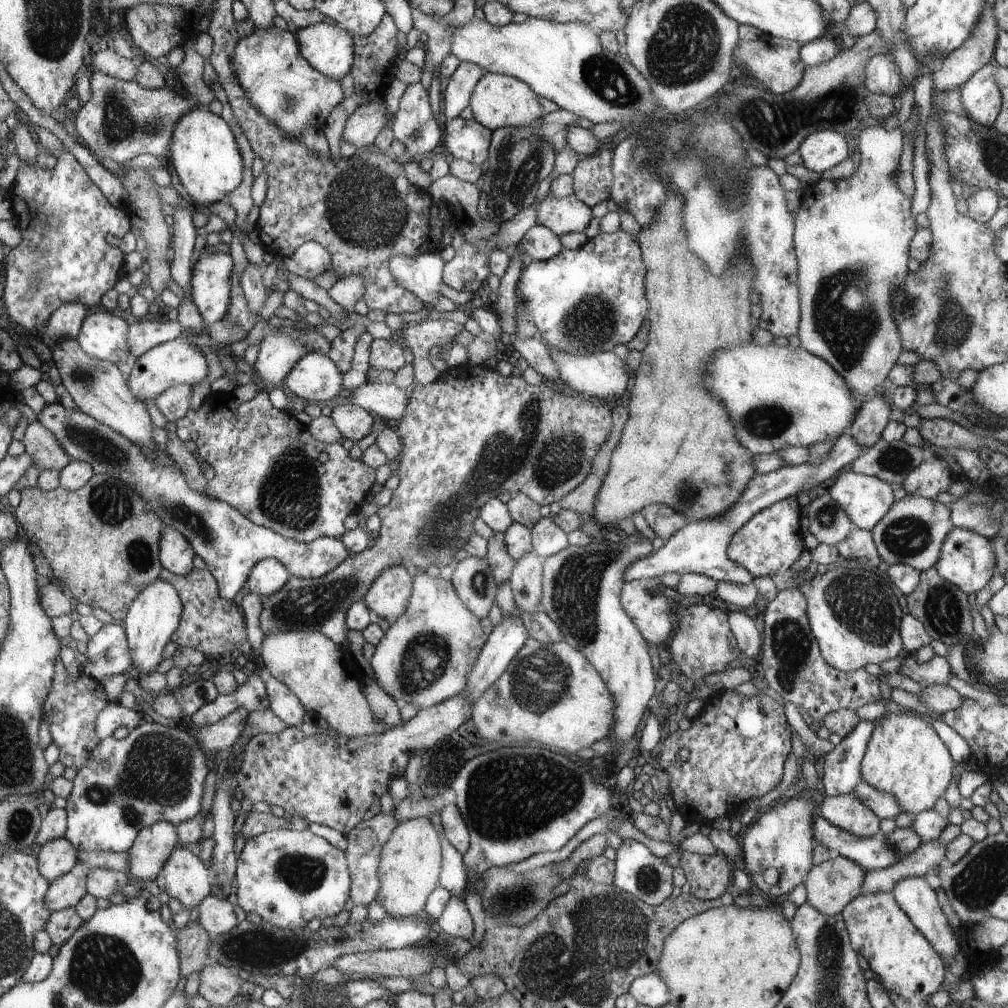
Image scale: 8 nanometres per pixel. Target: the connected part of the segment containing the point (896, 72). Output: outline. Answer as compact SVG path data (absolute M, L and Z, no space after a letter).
M876 54L868 60L865 70L865 87L874 94L896 98L902 88L900 67L888 54Z

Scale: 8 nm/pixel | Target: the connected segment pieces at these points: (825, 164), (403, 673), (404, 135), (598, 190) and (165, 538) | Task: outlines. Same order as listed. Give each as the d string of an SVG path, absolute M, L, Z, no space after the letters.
M833 130L813 132L802 141L795 157L814 172L826 172L848 158L846 138Z
M426 571L415 572L413 578L415 589L412 590L407 609L394 624L389 626L380 644L375 646L372 658L369 659L375 674L374 680L388 696L422 710L439 705L440 702L462 693L466 688L468 672L474 668L476 658L479 658L489 636L482 630L480 618L476 618L476 615L464 606L459 594L456 594L455 586L452 586L452 581L442 577L432 578Z
M421 82L407 86L394 115L392 131L394 140L402 142L413 156L422 156L438 148L442 130L432 114L428 92Z
M604 149L578 162L572 173L576 198L591 207L611 198L612 158L613 151Z
M170 525L164 528L159 543L159 559L164 570L178 576L186 576L195 570L194 550L187 538Z

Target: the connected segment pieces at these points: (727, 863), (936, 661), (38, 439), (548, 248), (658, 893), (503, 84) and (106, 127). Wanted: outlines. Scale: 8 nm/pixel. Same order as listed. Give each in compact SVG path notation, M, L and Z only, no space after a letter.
M680 851L679 866L684 870L691 895L700 900L713 900L732 890L735 866L724 854L702 855Z
M910 652L902 661L902 666L898 673L903 674L906 678L910 678L914 682L921 684L922 687L930 685L946 685L950 678L954 677L950 664L946 662L946 658L936 655L928 662L918 664L916 652Z
M37 420L28 425L22 443L26 445L25 453L34 460L34 464L41 470L56 470L60 472L69 462L73 461L68 456L57 438Z
M540 224L534 225L520 240L518 249L531 260L550 260L562 252L559 236Z
M624 839L620 848L617 849L616 859L613 863L615 869L612 885L627 891L628 894L634 895L642 902L648 903L650 906L658 906L672 894L672 866L666 864L662 857L654 856L650 852L650 847L645 843Z
M484 73L480 78L472 91L470 108L474 120L488 127L493 133L500 128L530 128L534 122L542 121L544 118L544 108L528 83L498 73Z
M102 72L91 74L92 98L75 114L76 132L99 160L122 163L140 154L152 154L166 162L171 150L172 134L180 116L190 112L198 102L184 98L166 86L148 89L136 81L123 81Z

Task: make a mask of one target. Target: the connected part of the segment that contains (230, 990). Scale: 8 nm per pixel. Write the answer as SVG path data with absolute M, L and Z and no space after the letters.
M218 962L206 964L199 976L198 994L210 1005L224 1006L232 1003L240 992L240 977L232 976L230 968Z

